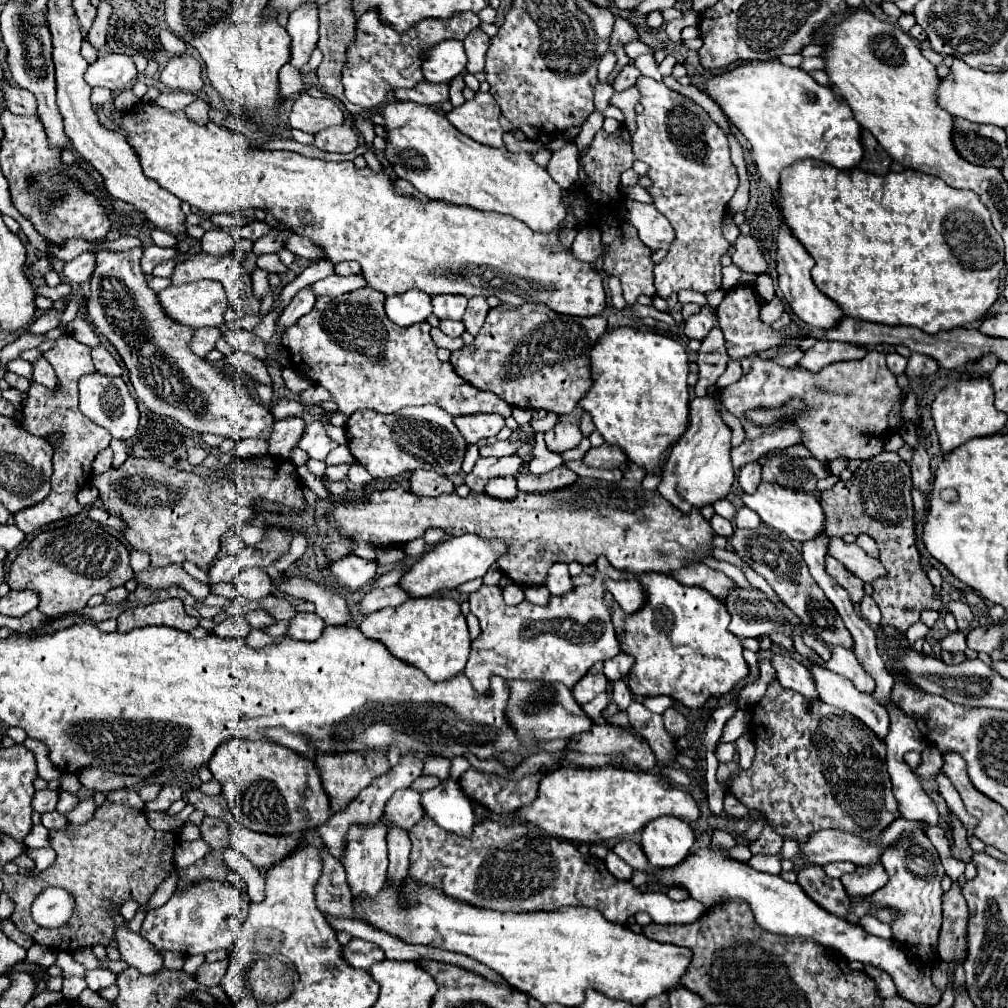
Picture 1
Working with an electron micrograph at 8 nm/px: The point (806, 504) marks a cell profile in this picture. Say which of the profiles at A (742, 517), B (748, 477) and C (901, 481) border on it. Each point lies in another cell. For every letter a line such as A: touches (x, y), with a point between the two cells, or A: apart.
A: touches (755, 512)
B: touches (752, 492)
C: touches (823, 512)

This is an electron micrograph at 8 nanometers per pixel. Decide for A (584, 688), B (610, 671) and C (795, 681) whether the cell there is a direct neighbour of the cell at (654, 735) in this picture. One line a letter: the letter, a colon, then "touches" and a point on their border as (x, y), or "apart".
A: apart
B: apart
C: apart

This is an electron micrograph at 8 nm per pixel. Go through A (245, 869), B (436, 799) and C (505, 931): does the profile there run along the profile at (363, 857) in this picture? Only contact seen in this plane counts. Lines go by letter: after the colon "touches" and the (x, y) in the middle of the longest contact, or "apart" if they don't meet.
A: apart
B: apart
C: touches (372, 896)

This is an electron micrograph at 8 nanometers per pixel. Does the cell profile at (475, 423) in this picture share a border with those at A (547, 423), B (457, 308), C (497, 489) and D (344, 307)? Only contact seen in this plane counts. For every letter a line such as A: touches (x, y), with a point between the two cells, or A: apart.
A: apart
B: apart
C: apart
D: touches (480, 412)

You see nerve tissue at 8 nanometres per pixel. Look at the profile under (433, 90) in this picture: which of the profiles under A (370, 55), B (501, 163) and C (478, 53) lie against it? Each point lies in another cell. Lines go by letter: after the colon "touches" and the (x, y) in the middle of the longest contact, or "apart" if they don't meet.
A: touches (409, 88)
B: touches (415, 102)
C: apart

